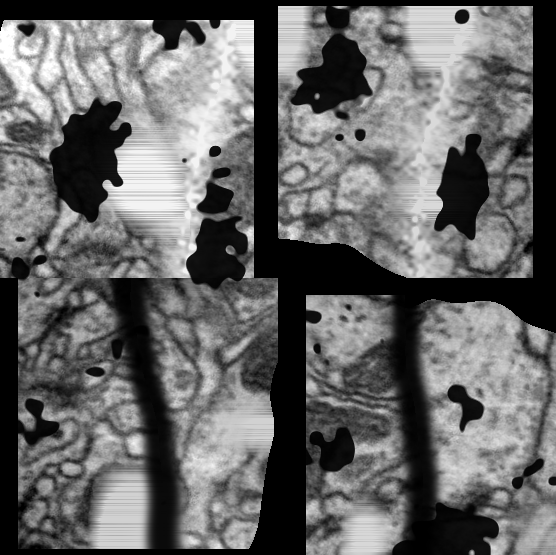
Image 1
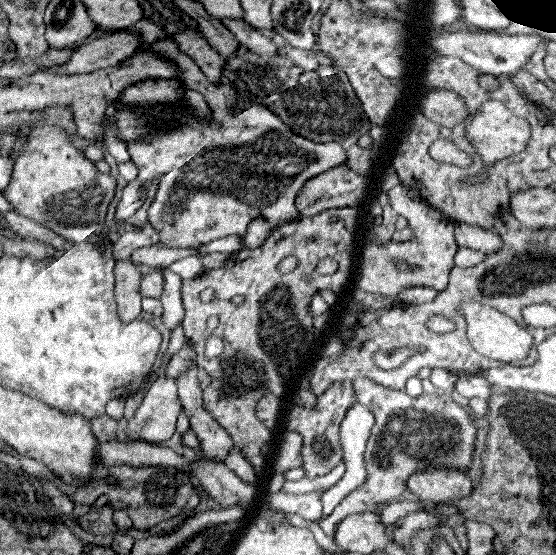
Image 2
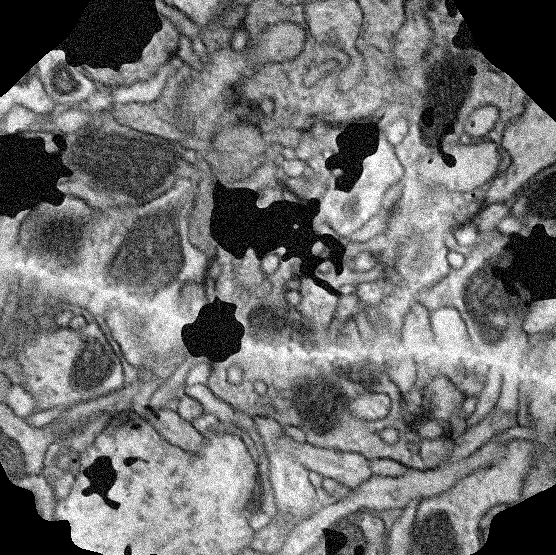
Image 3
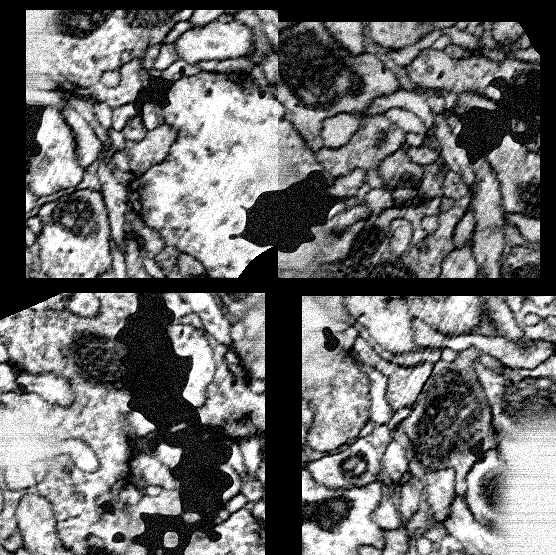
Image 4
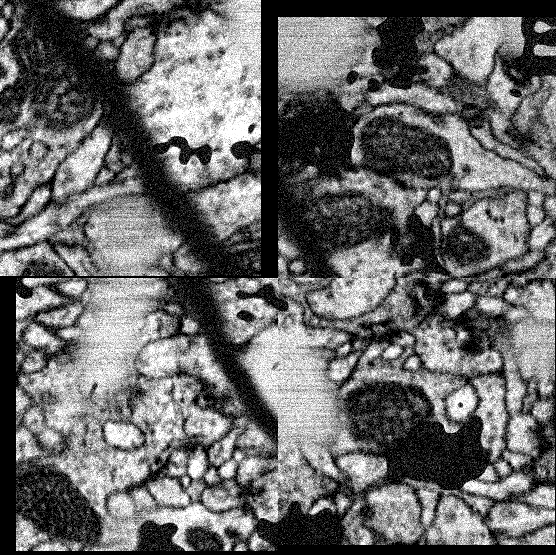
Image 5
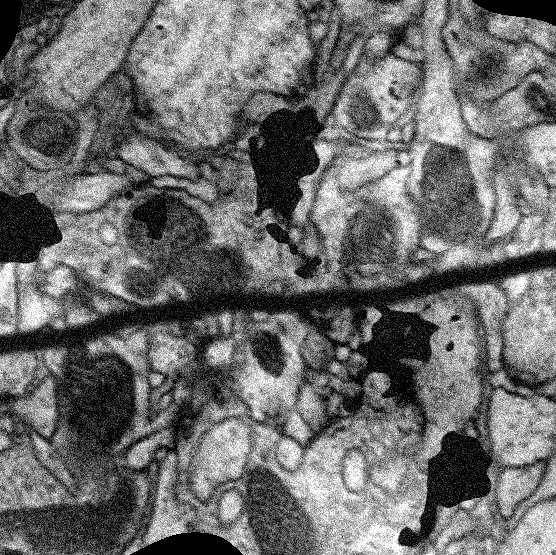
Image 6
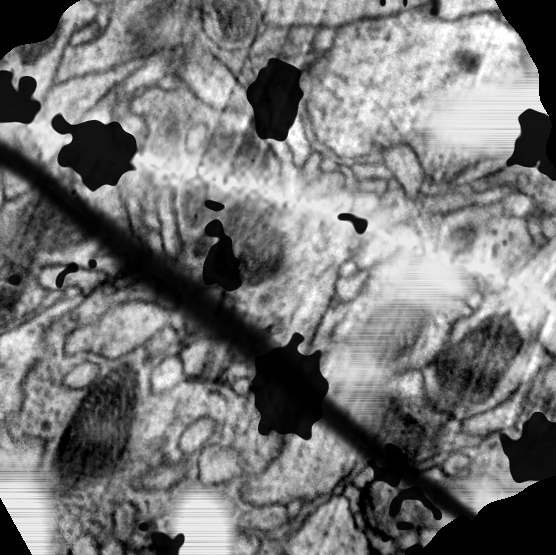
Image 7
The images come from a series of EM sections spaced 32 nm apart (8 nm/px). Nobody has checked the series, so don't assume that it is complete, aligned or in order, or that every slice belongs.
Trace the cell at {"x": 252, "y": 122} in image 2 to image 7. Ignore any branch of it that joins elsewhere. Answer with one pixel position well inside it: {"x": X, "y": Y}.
{"x": 410, "y": 324}

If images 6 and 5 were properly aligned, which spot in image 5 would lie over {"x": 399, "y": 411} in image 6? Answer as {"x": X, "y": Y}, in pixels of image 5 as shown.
{"x": 186, "y": 402}

